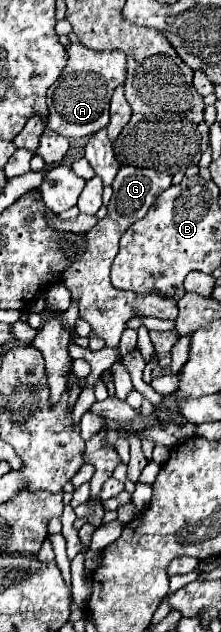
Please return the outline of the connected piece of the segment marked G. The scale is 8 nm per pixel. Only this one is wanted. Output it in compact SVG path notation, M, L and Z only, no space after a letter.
M122 166L121 170L117 172L115 176L115 182L113 182L113 198L107 206L109 214L97 222L97 226L93 226L87 234L85 234L85 240L87 240L87 250L81 254L81 258L77 260L77 264L73 264L73 268L67 268L65 274L61 274L61 280L63 284L69 288L69 292L73 296L79 298L79 316L85 318L93 332L103 338L107 342L107 346L119 346L123 330L127 328L127 322L135 316L147 316L151 314L153 318L161 318L161 320L175 320L177 318L177 304L171 300L171 298L157 298L157 294L129 294L129 292L123 292L123 290L117 290L113 288L111 280L109 280L109 270L111 270L111 262L119 250L119 238L121 234L133 224L137 222L139 218L143 218L147 214L147 210L153 206L153 202L157 200L157 196L167 190L171 186L171 180L173 176L169 172L157 172L157 170L148 168L135 168L135 166Z

